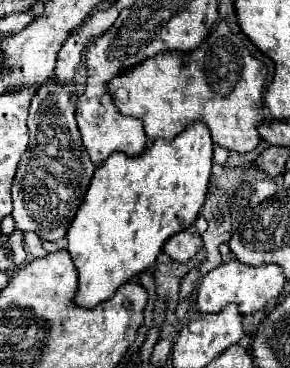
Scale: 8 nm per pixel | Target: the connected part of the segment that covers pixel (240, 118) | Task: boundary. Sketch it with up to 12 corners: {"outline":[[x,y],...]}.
{"outline":[[219,21],[109,83],[149,139],[201,121],[249,153],[267,69]]}

